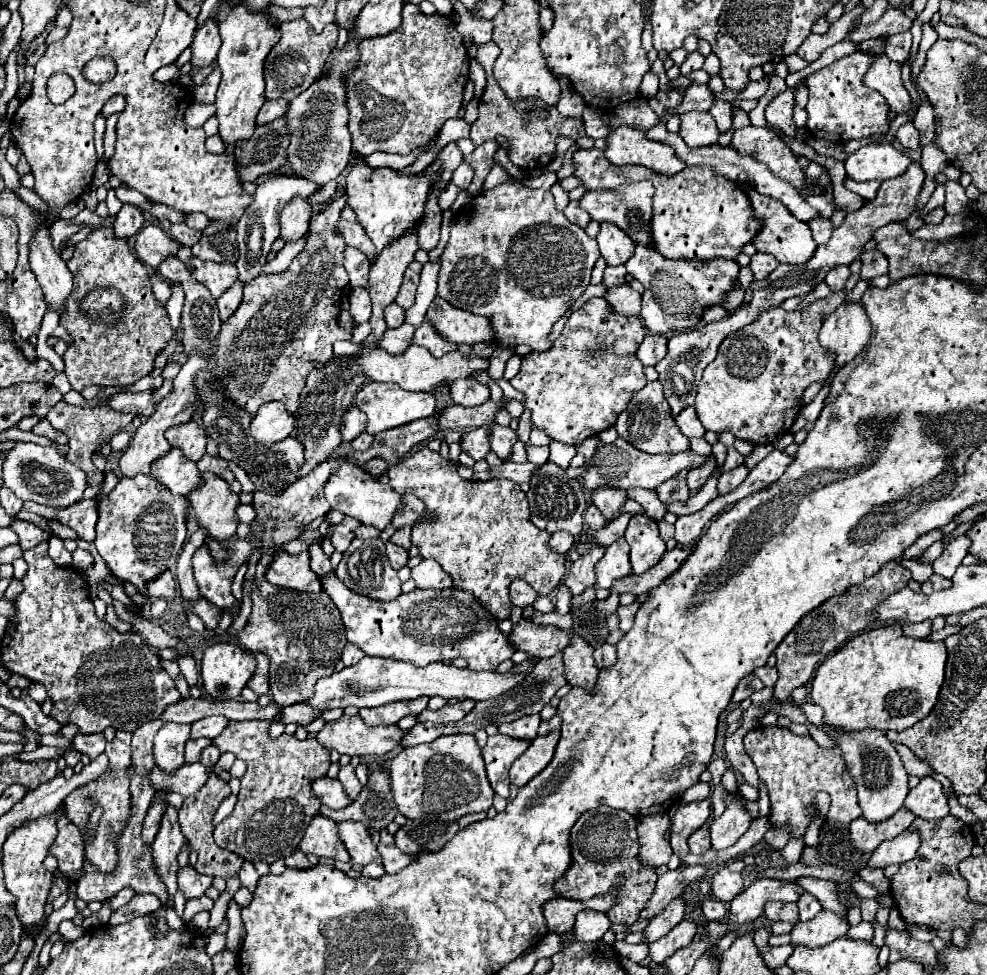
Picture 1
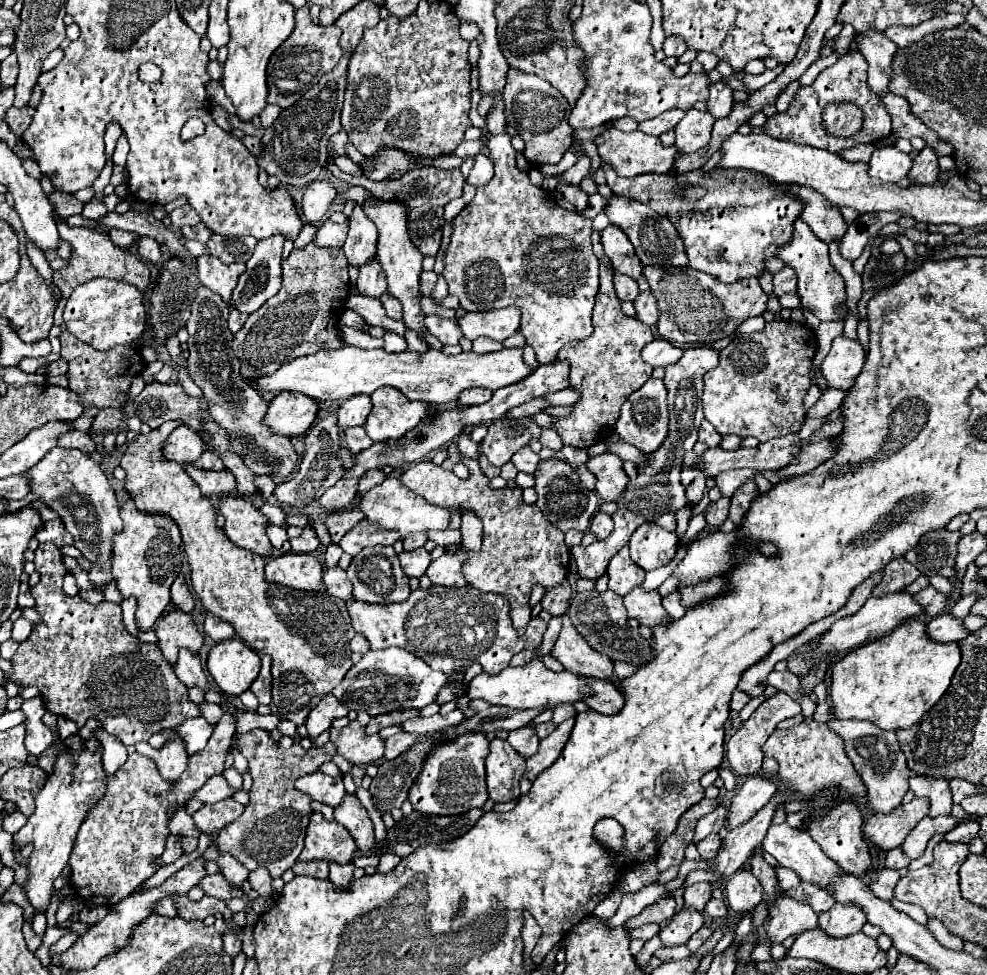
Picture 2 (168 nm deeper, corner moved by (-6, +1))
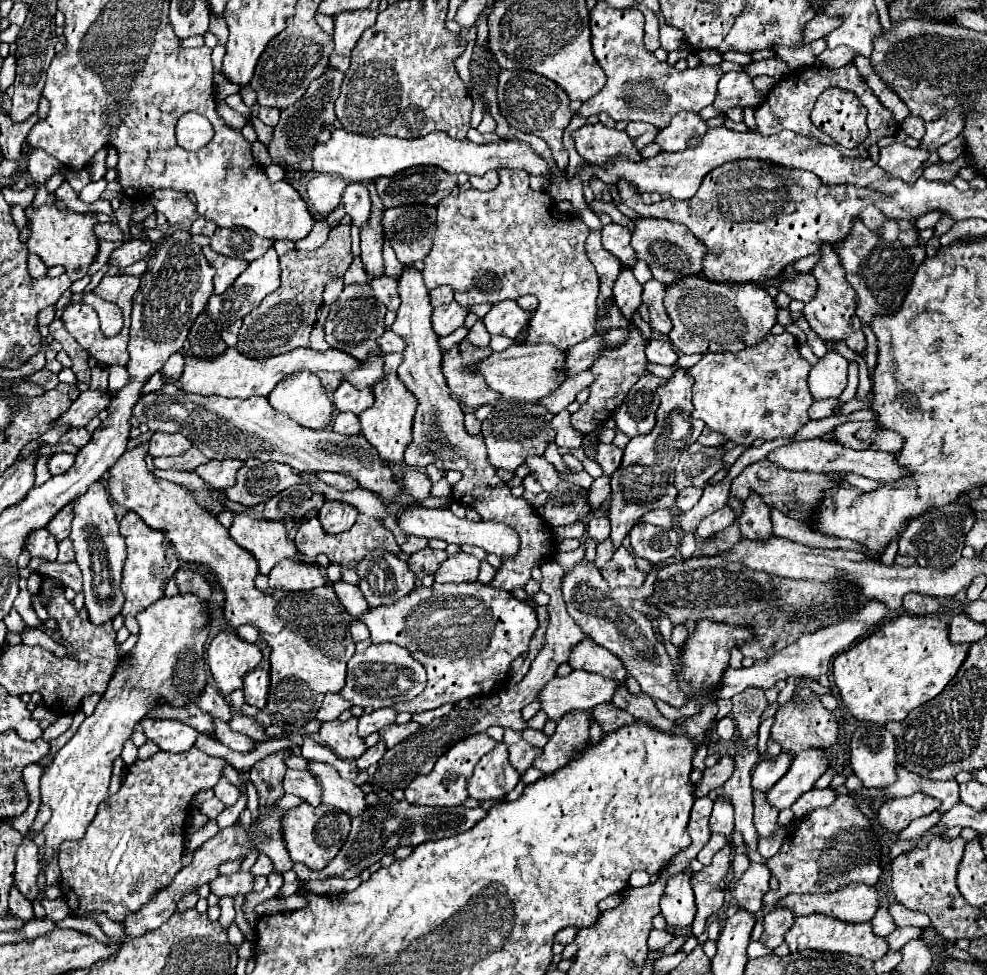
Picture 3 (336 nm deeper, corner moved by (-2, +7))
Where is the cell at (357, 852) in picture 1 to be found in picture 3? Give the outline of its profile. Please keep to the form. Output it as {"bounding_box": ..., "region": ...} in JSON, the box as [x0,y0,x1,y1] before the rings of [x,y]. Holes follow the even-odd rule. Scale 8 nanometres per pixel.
{"bounding_box":[308,761,366,817],"region":[[[308,761],[308,771],[318,777],[322,785],[322,803],[332,805],[348,813],[350,817],[362,815],[366,809],[364,793],[354,781],[346,781],[338,775],[338,771],[332,765]]]}

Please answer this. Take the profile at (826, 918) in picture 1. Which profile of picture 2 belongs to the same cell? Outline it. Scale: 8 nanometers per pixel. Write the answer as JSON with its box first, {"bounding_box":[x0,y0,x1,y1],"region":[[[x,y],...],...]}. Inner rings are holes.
{"bounding_box":[818,903,866,937],"region":[[[836,903],[830,911],[818,915],[820,929],[830,937],[848,937],[858,933],[866,923],[866,915],[858,905]]]}

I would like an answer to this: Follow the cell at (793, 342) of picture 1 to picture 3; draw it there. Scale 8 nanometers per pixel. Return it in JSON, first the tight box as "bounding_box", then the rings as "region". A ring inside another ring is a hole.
{"bounding_box":[688,333,812,445],"region":[[[790,333],[768,335],[764,343],[748,347],[742,353],[708,353],[688,369],[688,375],[694,377],[692,417],[702,419],[710,429],[724,433],[738,445],[752,445],[752,441],[756,439],[772,441],[776,437],[792,437],[810,421],[808,407],[812,405],[812,395],[806,383],[810,369],[812,365],[800,357],[798,343]]]}

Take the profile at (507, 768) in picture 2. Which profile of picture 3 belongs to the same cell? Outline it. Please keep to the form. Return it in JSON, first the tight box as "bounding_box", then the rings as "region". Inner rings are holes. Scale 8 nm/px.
{"bounding_box":[468,741,520,801],"region":[[[504,741],[496,743],[494,751],[484,755],[468,781],[468,797],[476,801],[500,799],[508,795],[520,781],[518,771],[508,763],[508,749]]]}

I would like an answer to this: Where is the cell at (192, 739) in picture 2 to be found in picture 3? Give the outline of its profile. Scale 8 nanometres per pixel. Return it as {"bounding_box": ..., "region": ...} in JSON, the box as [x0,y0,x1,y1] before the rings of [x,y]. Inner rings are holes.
{"bounding_box":[140,719,196,753],"region":[[[142,719],[140,727],[144,729],[144,735],[148,741],[156,743],[160,751],[168,753],[184,753],[188,751],[196,741],[196,731],[180,721],[172,719]]]}

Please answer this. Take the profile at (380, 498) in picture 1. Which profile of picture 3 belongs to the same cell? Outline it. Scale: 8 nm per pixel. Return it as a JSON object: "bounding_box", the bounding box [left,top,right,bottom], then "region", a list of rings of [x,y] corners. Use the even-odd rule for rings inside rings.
{"bounding_box":[398,503,520,557],"region":[[[414,503],[414,507],[410,511],[398,515],[398,523],[400,523],[400,529],[406,531],[408,535],[426,537],[426,539],[442,539],[442,541],[454,543],[454,545],[476,545],[498,557],[514,557],[520,549],[520,537],[512,527],[508,527],[504,523],[490,523],[490,521],[472,523],[468,519],[456,517],[448,509],[426,509],[426,507]]]}

